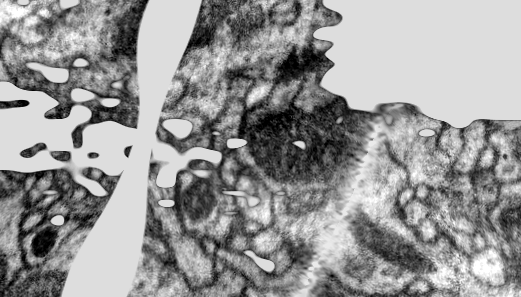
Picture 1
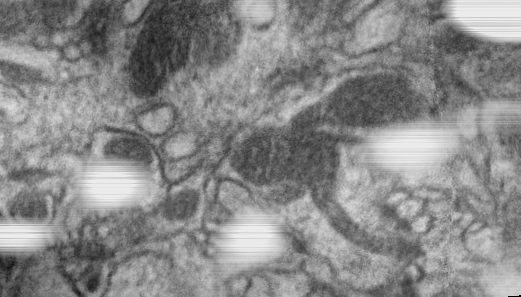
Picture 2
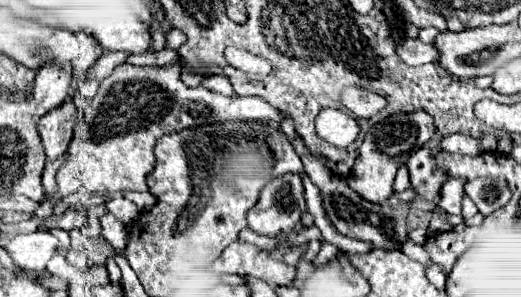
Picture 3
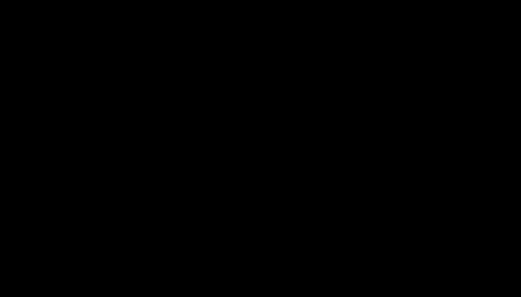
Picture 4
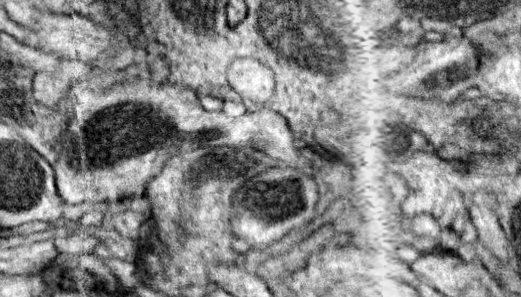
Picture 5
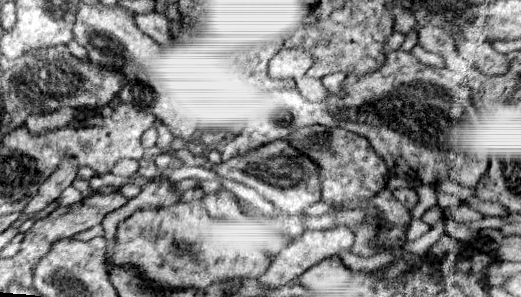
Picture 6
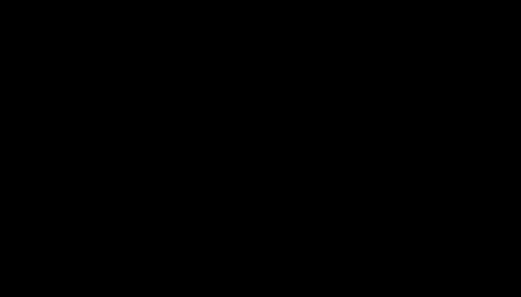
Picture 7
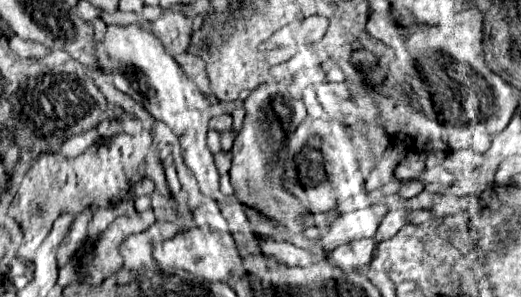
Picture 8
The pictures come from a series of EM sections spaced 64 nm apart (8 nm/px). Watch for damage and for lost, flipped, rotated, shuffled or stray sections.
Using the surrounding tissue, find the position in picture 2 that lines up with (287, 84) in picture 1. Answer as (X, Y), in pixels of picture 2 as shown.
(272, 96)

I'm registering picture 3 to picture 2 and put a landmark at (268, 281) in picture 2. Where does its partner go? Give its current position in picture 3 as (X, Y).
(257, 296)

